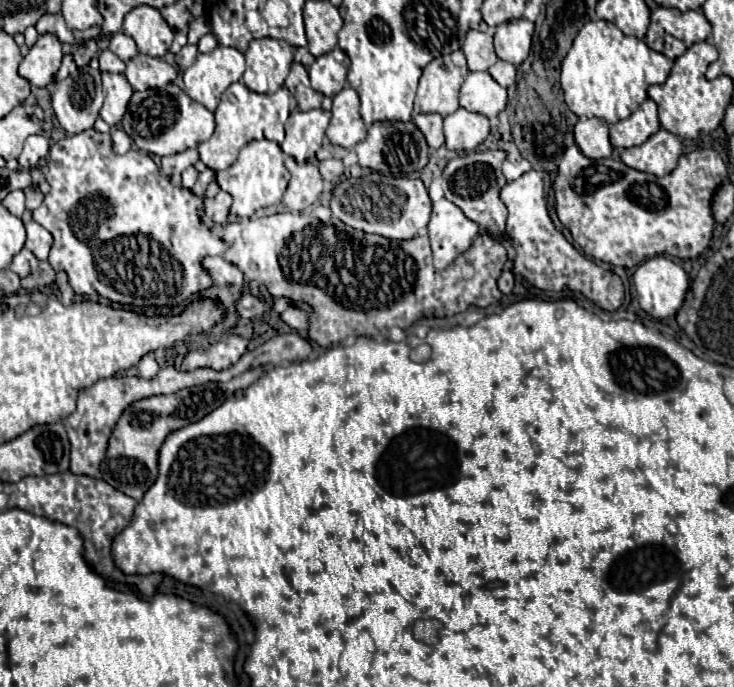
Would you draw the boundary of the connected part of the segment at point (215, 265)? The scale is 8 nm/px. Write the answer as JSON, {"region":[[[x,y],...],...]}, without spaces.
{"region":[[[207,256],[203,258],[201,264],[217,286],[225,286],[225,284],[243,286],[243,272],[237,266],[225,262],[221,256]]]}

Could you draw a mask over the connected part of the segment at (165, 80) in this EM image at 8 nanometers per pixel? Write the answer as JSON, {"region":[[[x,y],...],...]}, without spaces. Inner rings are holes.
{"region":[[[137,54],[135,58],[131,58],[127,62],[125,78],[129,80],[129,84],[135,90],[143,92],[145,88],[167,86],[169,82],[173,82],[177,78],[177,70],[163,58],[151,58],[145,54]]]}

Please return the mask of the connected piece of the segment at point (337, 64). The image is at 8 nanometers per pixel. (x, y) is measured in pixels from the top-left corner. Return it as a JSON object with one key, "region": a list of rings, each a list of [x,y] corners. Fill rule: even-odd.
{"region":[[[333,48],[333,52],[315,58],[307,72],[311,78],[311,88],[333,98],[347,84],[349,58],[345,56],[345,52],[341,52],[341,48]]]}

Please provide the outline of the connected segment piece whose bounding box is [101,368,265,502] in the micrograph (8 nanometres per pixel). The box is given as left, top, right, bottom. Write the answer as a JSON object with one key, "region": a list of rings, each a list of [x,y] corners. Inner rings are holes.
{"region":[[[253,368],[253,370],[243,372],[241,376],[233,378],[227,384],[207,382],[201,386],[179,390],[179,392],[169,394],[169,396],[151,396],[151,398],[143,398],[139,402],[133,402],[121,414],[121,418],[119,418],[119,422],[117,422],[111,438],[109,438],[107,458],[101,464],[103,480],[107,484],[111,484],[113,488],[117,488],[119,492],[123,492],[123,494],[127,494],[139,502],[143,498],[143,494],[153,486],[153,482],[159,476],[157,456],[159,456],[161,444],[165,442],[165,438],[171,432],[189,424],[189,412],[191,412],[191,422],[201,420],[211,410],[221,406],[233,392],[245,390],[251,382],[255,382],[263,374],[263,370],[265,368]]]}

